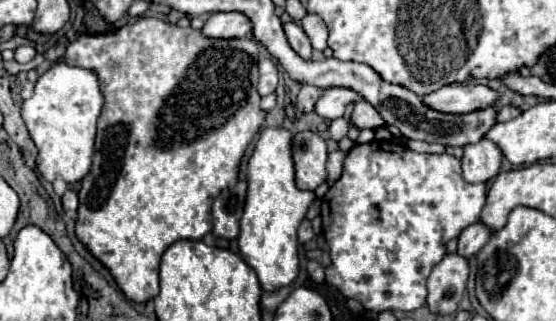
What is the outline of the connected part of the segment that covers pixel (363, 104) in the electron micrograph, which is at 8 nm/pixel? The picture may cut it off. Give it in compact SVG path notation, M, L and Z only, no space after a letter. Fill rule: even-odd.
M357 101L355 103L355 109L353 109L353 123L359 127L359 129L379 129L383 125L383 119L379 115L379 111L367 103L367 101Z

